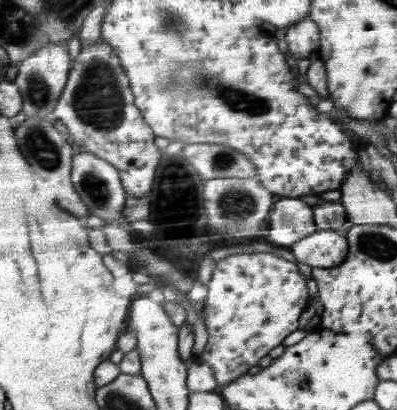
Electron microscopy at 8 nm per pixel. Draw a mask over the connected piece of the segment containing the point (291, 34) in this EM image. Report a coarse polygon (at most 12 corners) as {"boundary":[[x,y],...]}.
{"boundary":[[308,16],[288,27],[283,42],[296,63],[318,52],[322,33]]}

